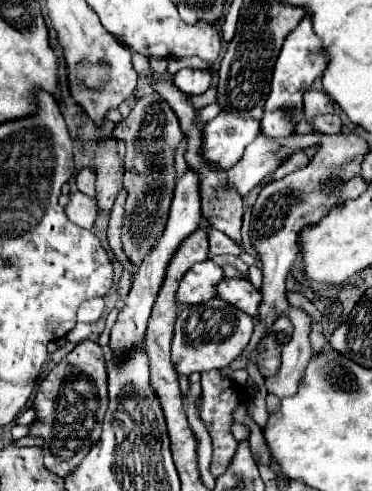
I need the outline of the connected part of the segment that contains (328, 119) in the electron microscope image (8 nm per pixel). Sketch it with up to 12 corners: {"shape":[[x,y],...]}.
{"shape":[[323,114],[311,126],[325,134],[339,134],[341,120],[337,114]]}

